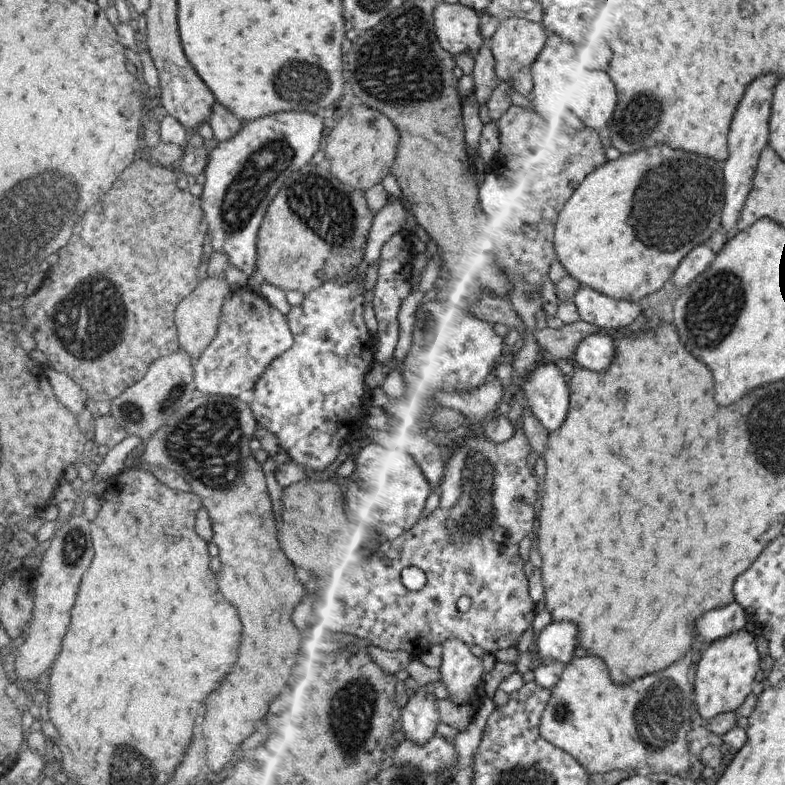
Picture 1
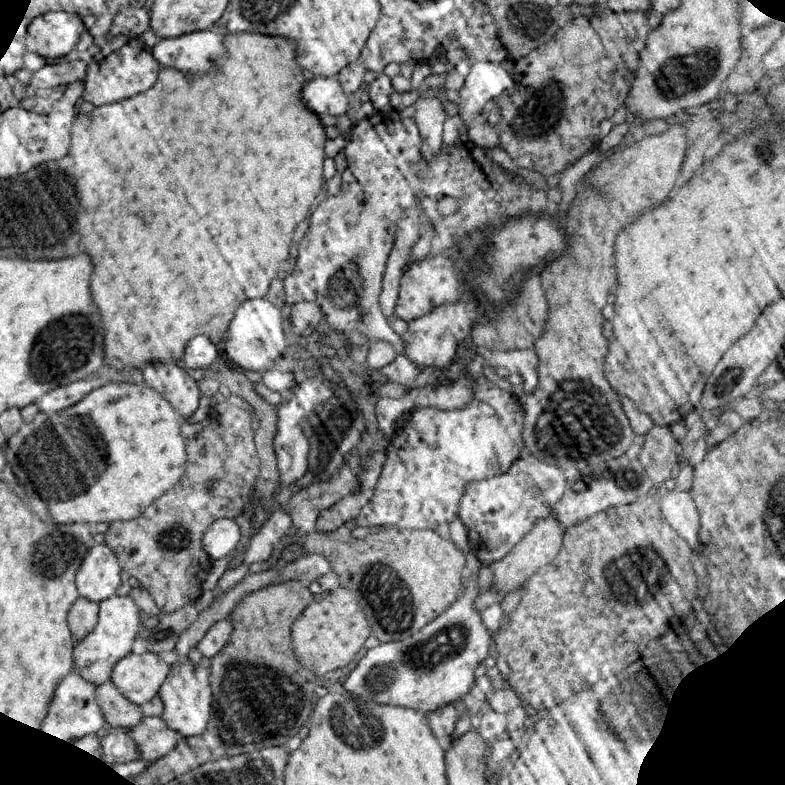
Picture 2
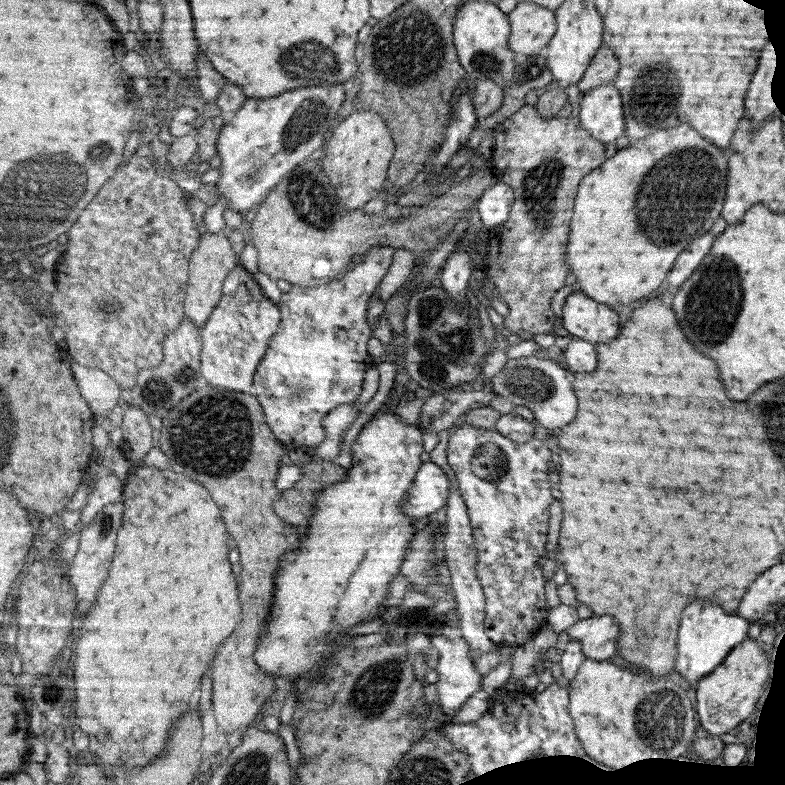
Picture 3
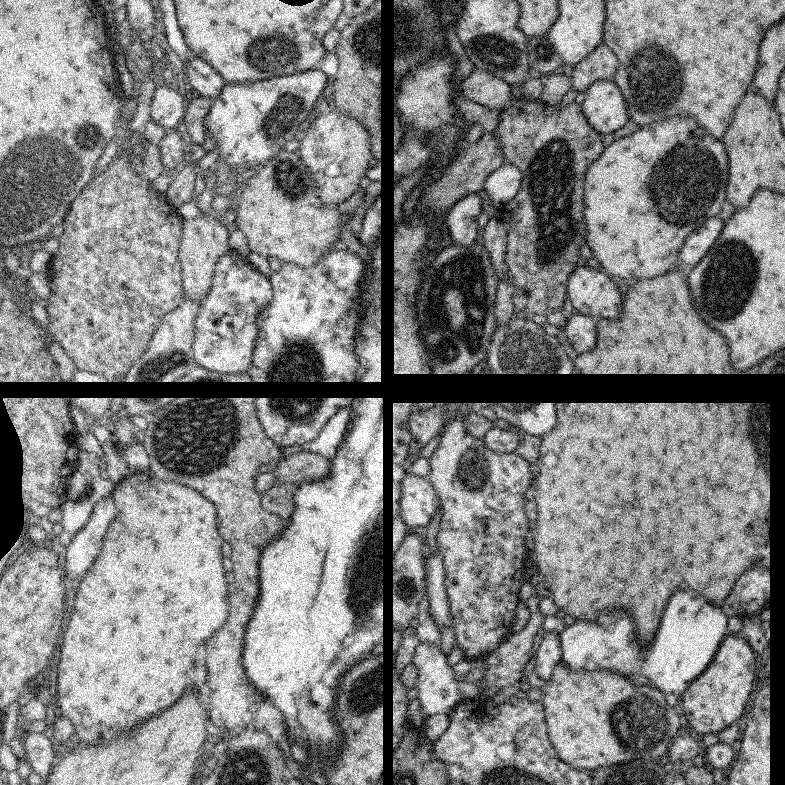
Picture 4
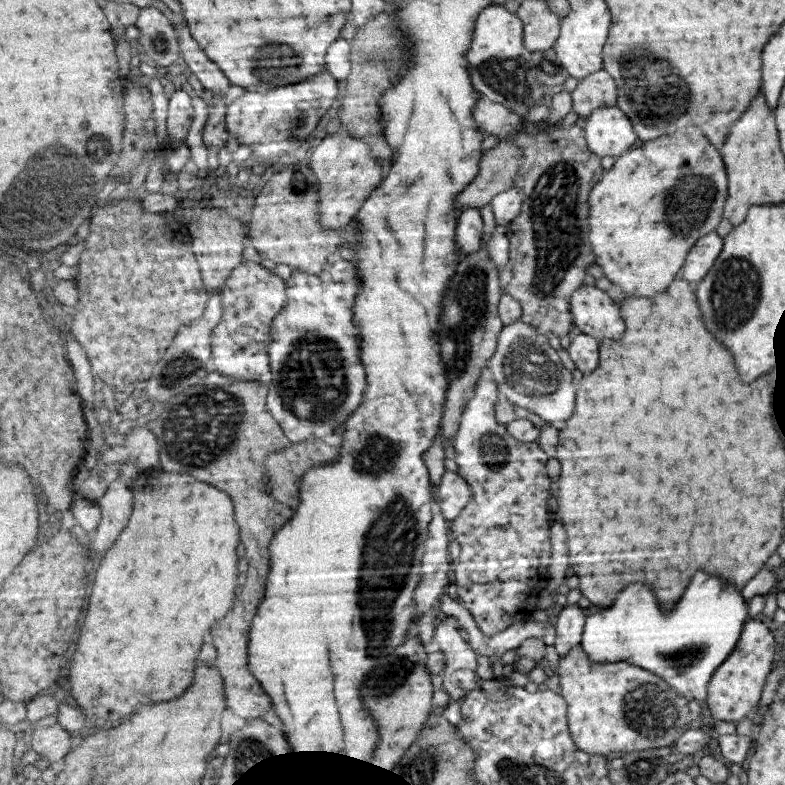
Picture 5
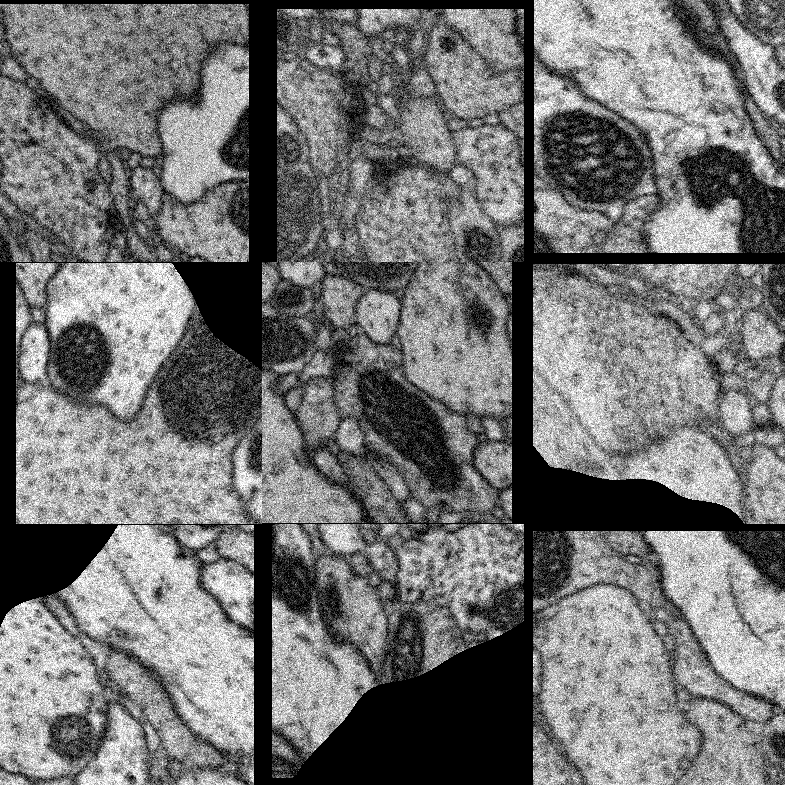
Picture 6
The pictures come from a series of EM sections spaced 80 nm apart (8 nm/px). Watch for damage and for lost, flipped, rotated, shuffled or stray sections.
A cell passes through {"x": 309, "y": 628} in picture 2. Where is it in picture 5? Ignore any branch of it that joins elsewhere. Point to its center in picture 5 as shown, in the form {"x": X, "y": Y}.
{"x": 347, "y": 174}

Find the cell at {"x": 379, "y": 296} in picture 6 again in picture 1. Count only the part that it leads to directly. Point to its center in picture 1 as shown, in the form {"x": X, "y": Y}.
{"x": 594, "y": 102}

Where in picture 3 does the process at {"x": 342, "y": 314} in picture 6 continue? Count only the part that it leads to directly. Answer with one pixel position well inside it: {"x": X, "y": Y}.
{"x": 604, "y": 69}

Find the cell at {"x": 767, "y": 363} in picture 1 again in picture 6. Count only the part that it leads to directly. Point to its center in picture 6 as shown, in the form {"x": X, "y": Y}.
{"x": 119, "y": 310}

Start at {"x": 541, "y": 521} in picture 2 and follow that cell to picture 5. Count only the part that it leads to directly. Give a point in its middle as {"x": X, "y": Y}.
{"x": 219, "y": 240}

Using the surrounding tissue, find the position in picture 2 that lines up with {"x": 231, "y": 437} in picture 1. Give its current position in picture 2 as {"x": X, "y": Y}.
{"x": 553, "y": 417}

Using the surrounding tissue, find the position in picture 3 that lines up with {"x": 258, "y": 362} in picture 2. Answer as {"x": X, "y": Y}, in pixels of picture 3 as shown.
{"x": 528, "y": 374}

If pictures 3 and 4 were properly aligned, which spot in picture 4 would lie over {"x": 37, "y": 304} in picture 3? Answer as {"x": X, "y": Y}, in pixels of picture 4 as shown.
{"x": 18, "y": 306}

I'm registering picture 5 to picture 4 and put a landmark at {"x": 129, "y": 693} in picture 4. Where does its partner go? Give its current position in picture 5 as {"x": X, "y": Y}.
{"x": 139, "y": 688}

